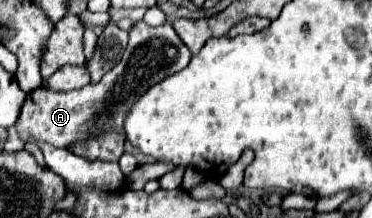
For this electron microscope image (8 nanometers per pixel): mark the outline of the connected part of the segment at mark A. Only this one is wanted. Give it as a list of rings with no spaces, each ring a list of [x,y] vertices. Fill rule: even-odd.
[[[138,21],[134,29],[130,31],[130,41],[120,63],[114,65],[100,79],[100,83],[90,83],[84,89],[66,91],[66,93],[50,91],[44,87],[32,91],[24,101],[16,129],[24,141],[34,137],[54,147],[68,147],[80,139],[90,137],[92,133],[96,135],[100,133],[102,125],[108,129],[112,127],[120,129],[122,119],[132,107],[132,103],[140,95],[144,95],[152,85],[174,75],[176,71],[182,71],[190,63],[190,59],[192,59],[190,49],[182,43],[182,39],[176,35],[170,23],[160,25],[160,29],[152,29],[144,21]],[[116,99],[120,101],[118,105],[114,105]],[[102,113],[104,113],[106,123],[102,121]]]

